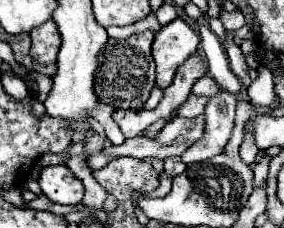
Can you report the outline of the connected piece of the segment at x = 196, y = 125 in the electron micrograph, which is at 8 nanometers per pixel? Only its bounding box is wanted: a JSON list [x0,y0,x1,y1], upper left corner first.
[88,114,203,168]

